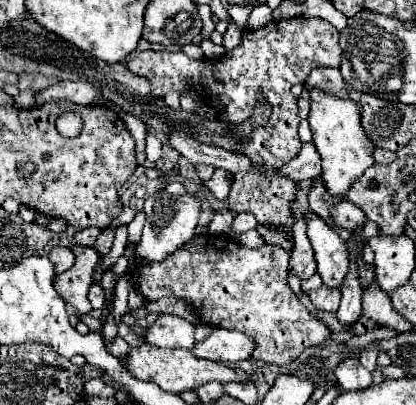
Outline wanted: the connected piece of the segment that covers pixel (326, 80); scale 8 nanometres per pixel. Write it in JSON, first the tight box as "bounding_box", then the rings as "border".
{"bounding_box":[308,67,348,97],"border":[[[326,67],[326,69],[312,69],[310,75],[308,75],[308,89],[312,87],[318,87],[326,93],[332,93],[336,97],[348,97],[346,93],[346,85],[344,85],[344,79],[340,75],[340,69],[336,67]]]}

